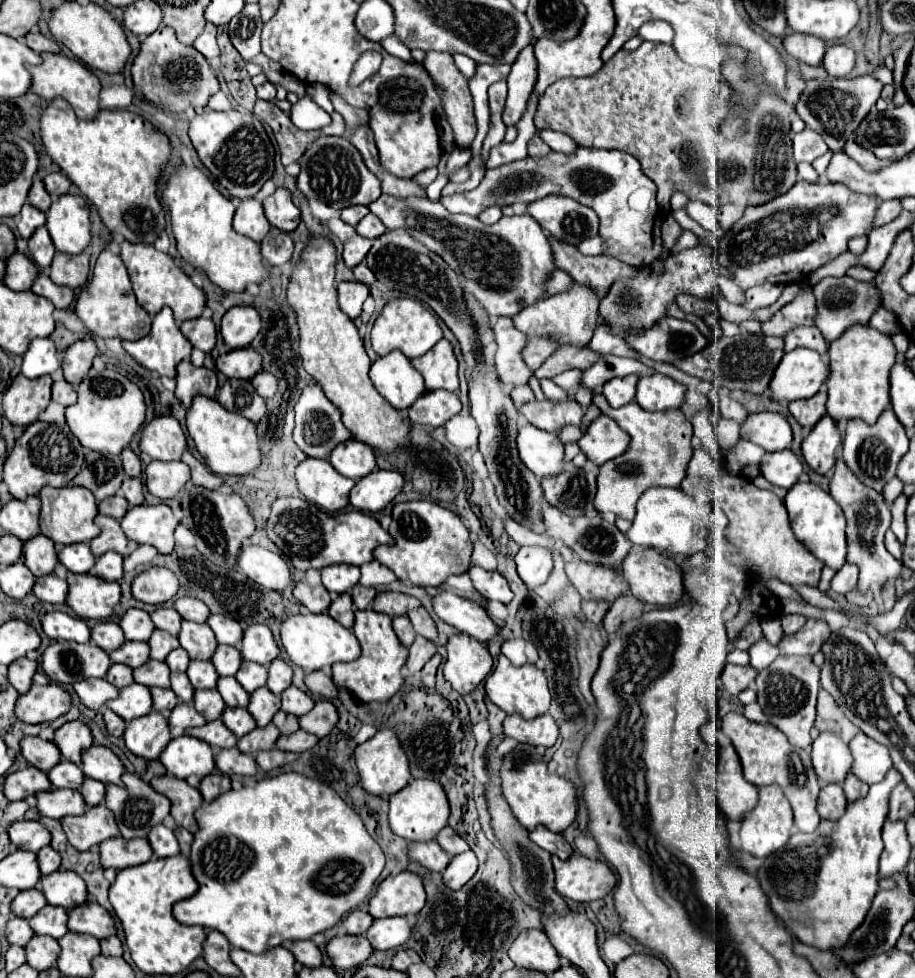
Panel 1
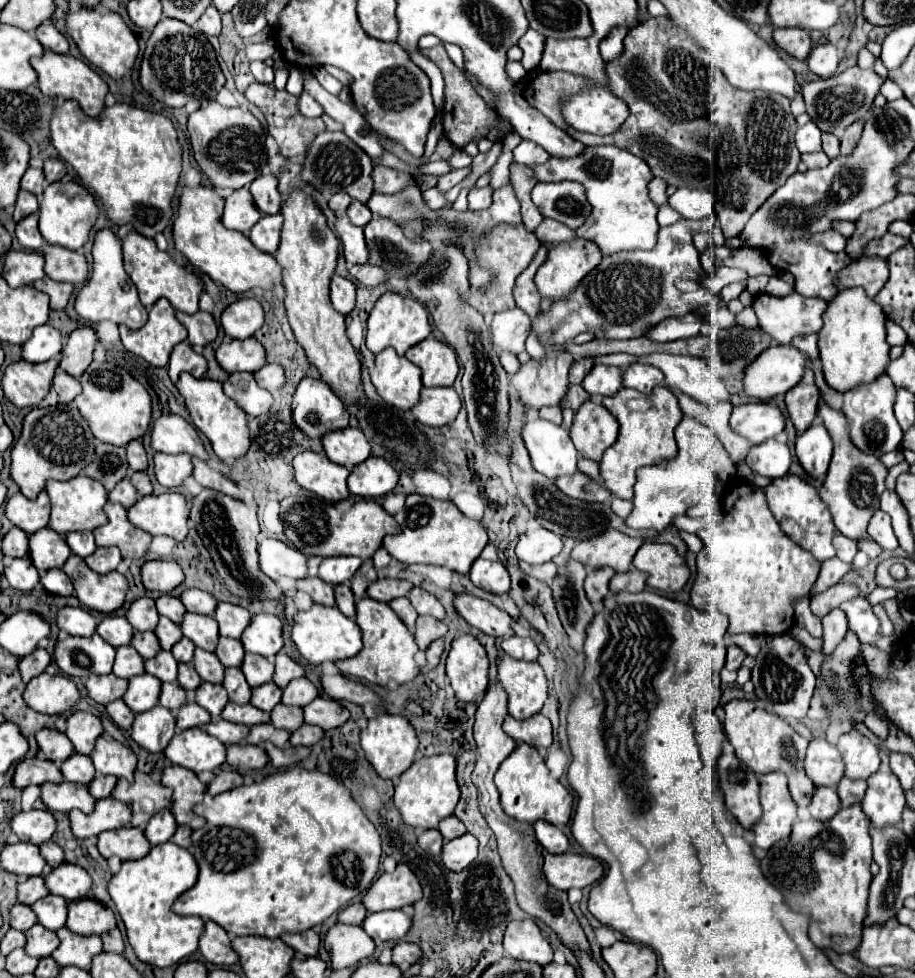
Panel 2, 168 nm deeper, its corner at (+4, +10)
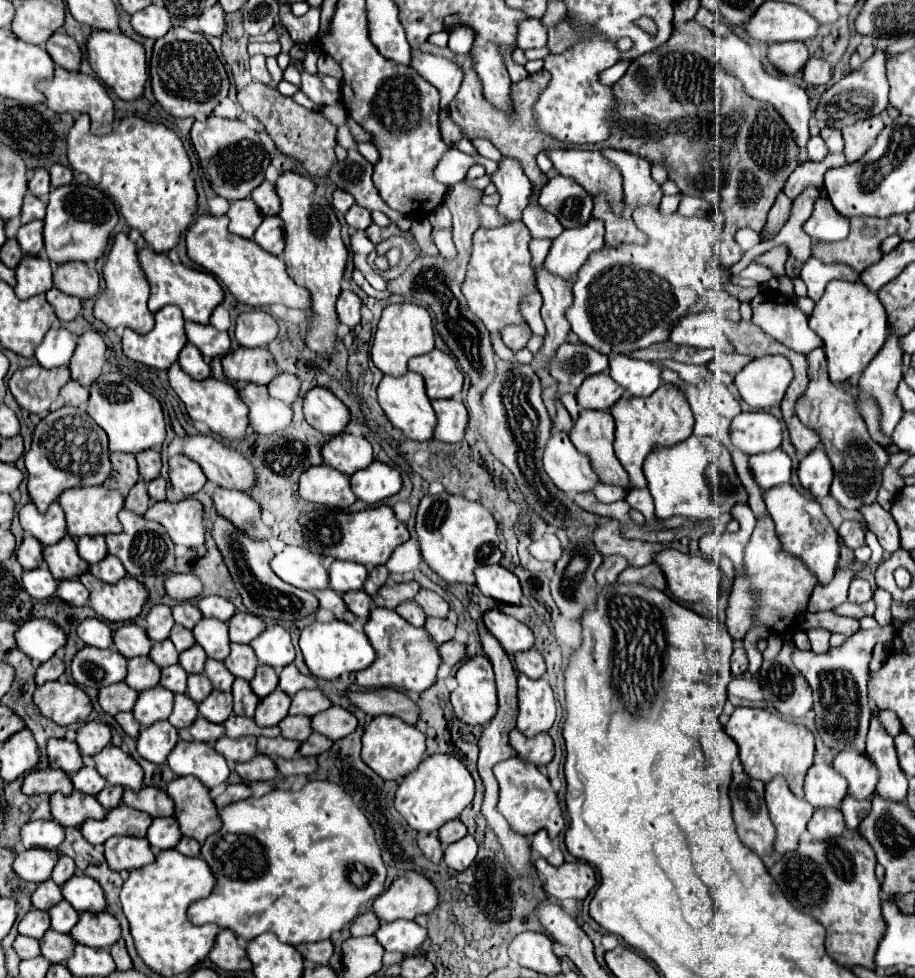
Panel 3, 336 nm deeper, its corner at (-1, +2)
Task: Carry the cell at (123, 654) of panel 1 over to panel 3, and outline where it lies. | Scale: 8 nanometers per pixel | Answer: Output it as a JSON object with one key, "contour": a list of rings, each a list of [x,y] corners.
{"contour":[[[163,640],[163,642],[155,642],[151,648],[151,660],[159,666],[159,668],[167,668],[173,666],[179,660],[179,652],[175,650],[171,640]]]}

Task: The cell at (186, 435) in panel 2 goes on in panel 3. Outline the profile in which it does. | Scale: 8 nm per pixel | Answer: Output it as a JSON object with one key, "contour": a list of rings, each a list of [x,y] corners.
{"contour":[[[199,434],[183,438],[183,454],[203,468],[207,480],[213,480],[223,488],[249,492],[257,484],[251,462],[213,436]]]}

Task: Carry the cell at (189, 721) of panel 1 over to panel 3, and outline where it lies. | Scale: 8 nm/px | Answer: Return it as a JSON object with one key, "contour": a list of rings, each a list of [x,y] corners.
{"contour":[[[201,716],[185,730],[179,730],[179,738],[185,742],[207,742],[213,744],[225,734],[225,728],[221,724],[213,724],[209,720],[203,720]]]}

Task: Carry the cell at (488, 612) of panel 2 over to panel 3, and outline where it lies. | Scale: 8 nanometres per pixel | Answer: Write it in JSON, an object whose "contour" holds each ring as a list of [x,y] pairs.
{"contour":[[[489,610],[483,616],[483,622],[487,630],[499,640],[503,650],[507,654],[523,652],[533,646],[533,632],[527,624],[499,612],[499,610]]]}

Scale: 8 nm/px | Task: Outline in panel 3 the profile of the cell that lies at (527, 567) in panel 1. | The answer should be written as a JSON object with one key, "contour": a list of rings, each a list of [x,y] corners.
{"contour":[[[547,532],[543,538],[539,538],[537,542],[533,542],[529,546],[529,552],[537,558],[537,560],[547,560],[547,562],[557,562],[561,558],[561,542],[555,536],[555,532]]]}

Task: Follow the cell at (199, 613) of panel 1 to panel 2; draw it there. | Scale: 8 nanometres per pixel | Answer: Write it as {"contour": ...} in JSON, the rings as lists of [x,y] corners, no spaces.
{"contour":[[[184,590],[182,596],[180,596],[180,602],[186,606],[188,612],[194,612],[194,614],[208,614],[212,616],[214,614],[214,608],[216,608],[216,600],[212,594],[208,592],[202,592],[202,590]]]}

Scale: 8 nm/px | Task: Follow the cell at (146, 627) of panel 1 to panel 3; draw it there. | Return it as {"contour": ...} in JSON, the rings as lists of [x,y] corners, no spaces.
{"contour":[[[153,606],[151,612],[147,614],[145,622],[147,622],[145,630],[153,642],[161,642],[161,640],[169,638],[171,628],[175,624],[169,606]]]}

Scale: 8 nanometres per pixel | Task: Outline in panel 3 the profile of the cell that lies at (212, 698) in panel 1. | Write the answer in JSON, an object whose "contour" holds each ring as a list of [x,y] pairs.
{"contour":[[[213,690],[201,704],[199,704],[199,714],[215,724],[221,724],[229,718],[233,712],[233,696],[229,692],[219,692]]]}

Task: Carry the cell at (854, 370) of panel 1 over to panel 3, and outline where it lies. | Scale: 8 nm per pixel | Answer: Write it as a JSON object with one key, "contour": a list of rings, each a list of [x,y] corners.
{"contour":[[[831,280],[821,300],[815,304],[813,314],[809,316],[809,326],[825,342],[823,348],[829,362],[829,378],[833,382],[859,378],[865,366],[873,360],[873,356],[887,340],[885,308],[877,294],[871,292],[863,282]]]}

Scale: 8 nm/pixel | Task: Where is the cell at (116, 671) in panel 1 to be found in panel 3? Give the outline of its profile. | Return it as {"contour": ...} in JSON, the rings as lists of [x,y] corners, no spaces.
{"contour":[[[137,656],[129,660],[129,674],[125,682],[133,690],[143,692],[155,688],[159,684],[159,678],[161,678],[161,668],[149,656]]]}

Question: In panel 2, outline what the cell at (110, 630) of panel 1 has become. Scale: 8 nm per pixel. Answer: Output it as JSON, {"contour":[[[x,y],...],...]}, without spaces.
{"contour":[[[106,616],[98,624],[96,634],[100,634],[102,640],[106,640],[110,646],[118,648],[118,646],[130,644],[130,640],[132,640],[132,626],[128,624],[128,620],[124,616]]]}

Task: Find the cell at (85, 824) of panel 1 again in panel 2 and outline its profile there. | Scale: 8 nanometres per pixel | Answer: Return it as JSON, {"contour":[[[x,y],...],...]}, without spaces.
{"contour":[[[114,798],[96,800],[96,808],[92,814],[72,810],[68,816],[72,822],[72,834],[76,838],[90,838],[106,830],[130,826],[130,808]]]}

